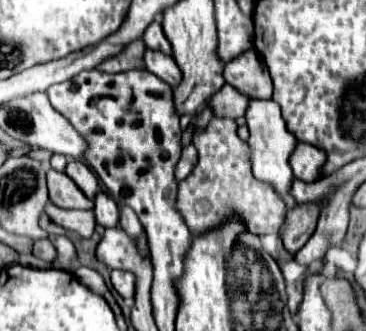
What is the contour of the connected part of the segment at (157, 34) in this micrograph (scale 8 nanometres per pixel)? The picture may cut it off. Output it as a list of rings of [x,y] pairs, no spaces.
[[[153,21],[153,23],[147,27],[147,31],[145,31],[145,35],[143,35],[143,41],[145,41],[145,45],[147,45],[149,49],[157,49],[157,51],[163,51],[163,53],[171,55],[171,45],[169,45],[169,41],[167,41],[167,37],[165,37],[159,21]]]

